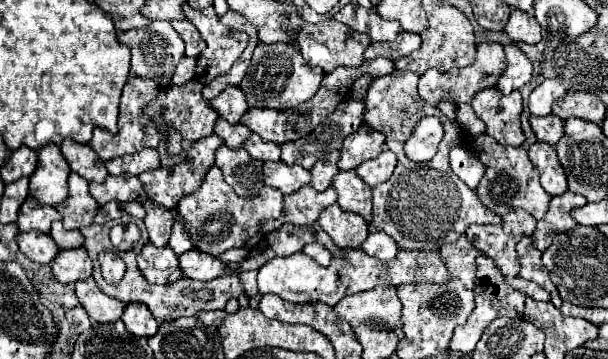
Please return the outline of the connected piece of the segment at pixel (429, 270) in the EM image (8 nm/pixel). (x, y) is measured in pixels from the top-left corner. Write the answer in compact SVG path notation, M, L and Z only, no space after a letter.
M344 250L344 258L332 258L328 268L316 264L310 256L296 252L286 258L272 258L258 272L258 290L260 294L278 294L290 302L324 302L334 306L342 296L370 290L374 286L400 286L400 284L440 284L448 282L448 270L440 252L404 252L400 250L396 260L386 264L380 262L362 250Z

